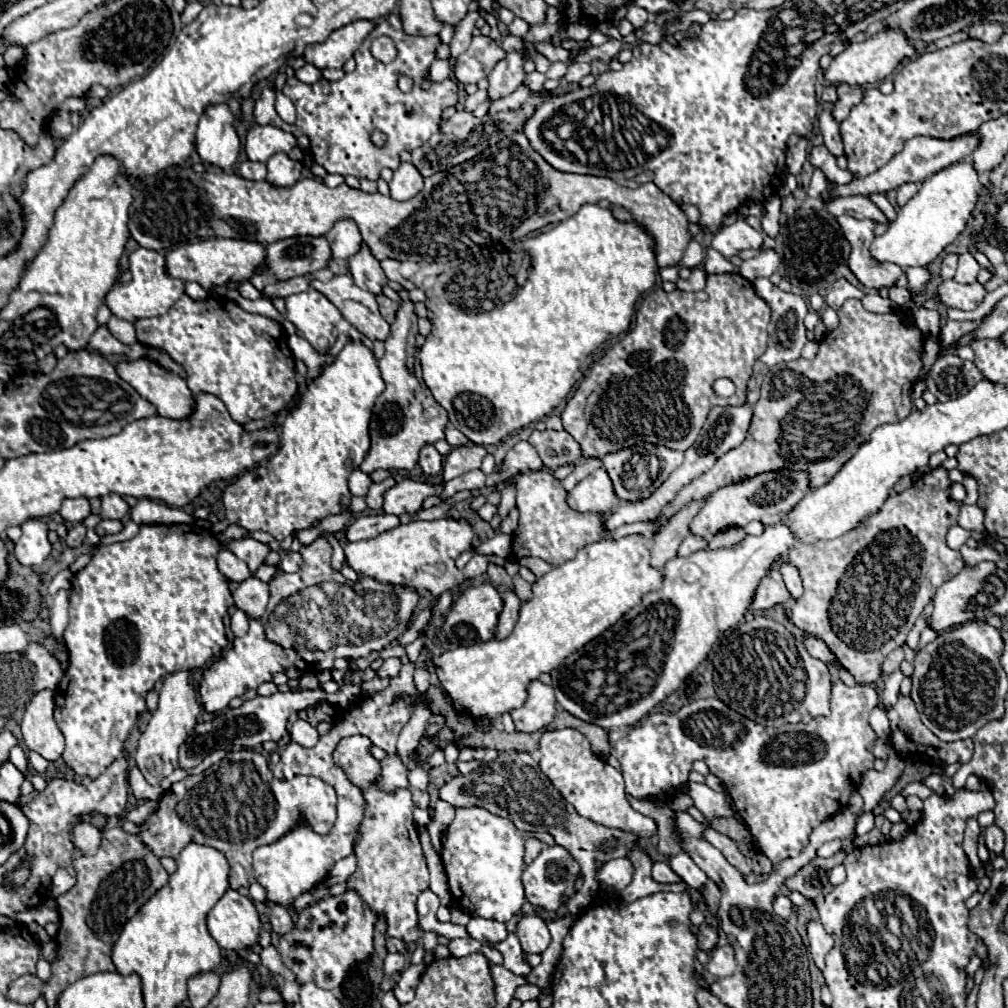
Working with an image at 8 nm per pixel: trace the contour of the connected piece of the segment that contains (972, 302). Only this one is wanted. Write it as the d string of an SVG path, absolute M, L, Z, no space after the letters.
M954 279L942 281L936 291L936 297L940 303L952 309L962 309L962 311L974 311L982 303L984 295L986 291L980 283L962 285L962 283L956 283Z

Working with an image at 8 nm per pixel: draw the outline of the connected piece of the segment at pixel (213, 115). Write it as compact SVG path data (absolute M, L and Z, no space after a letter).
M212 105L200 117L196 131L196 151L210 167L228 171L240 153L240 137L228 105Z

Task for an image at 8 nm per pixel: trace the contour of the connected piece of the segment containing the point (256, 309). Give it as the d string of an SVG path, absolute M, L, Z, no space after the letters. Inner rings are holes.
M236 293L236 303L242 307L242 309L246 309L246 311L250 311L250 313L260 313L260 315L266 315L266 317L272 317L272 319L276 319L276 321L284 321L284 317L274 309L274 305L270 303L270 301L266 301L266 299L256 299L256 301L248 301L248 299L244 299L244 297L240 297L238 293Z

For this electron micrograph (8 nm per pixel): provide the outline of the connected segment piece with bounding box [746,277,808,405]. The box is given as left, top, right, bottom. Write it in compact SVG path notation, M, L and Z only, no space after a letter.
M758 277L756 281L752 281L752 285L754 285L758 297L762 297L762 299L772 307L772 321L770 321L770 325L768 325L768 335L770 335L770 339L768 339L768 351L756 361L754 373L752 373L750 381L748 381L746 401L748 401L750 405L754 405L754 403L758 401L760 383L762 383L764 373L766 373L772 365L776 365L776 363L780 363L780 361L794 361L794 359L798 359L800 353L802 353L802 347L804 347L806 341L808 341L808 339L806 339L806 327L804 327L804 317L806 317L806 313L808 313L806 301L804 301L800 295L780 291L780 289L778 289L776 285L772 285L766 277Z

